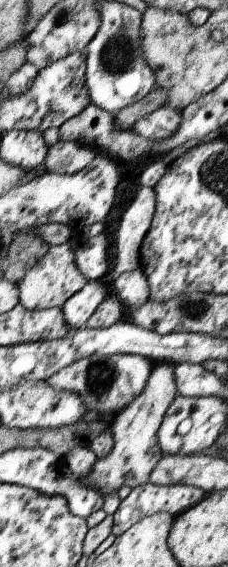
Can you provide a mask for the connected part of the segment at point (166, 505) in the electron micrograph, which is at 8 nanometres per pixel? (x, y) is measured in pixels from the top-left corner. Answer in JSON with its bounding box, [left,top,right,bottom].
[111,482,205,537]

